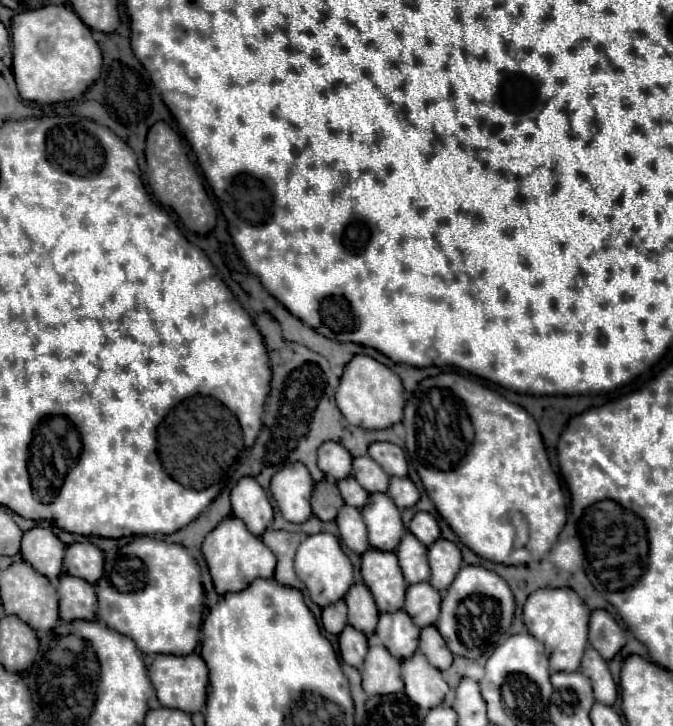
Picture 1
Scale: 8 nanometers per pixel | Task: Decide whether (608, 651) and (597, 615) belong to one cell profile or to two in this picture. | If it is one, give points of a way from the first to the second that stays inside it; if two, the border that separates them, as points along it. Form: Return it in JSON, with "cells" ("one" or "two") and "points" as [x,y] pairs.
{"cells":"one","points":[[605,647]]}

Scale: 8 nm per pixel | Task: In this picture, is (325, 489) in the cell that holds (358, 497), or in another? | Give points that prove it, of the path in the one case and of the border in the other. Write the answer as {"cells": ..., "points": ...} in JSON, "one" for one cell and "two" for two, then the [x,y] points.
{"cells":"two","points":[[337,481],[337,485],[340,494],[344,499],[345,505]]}

